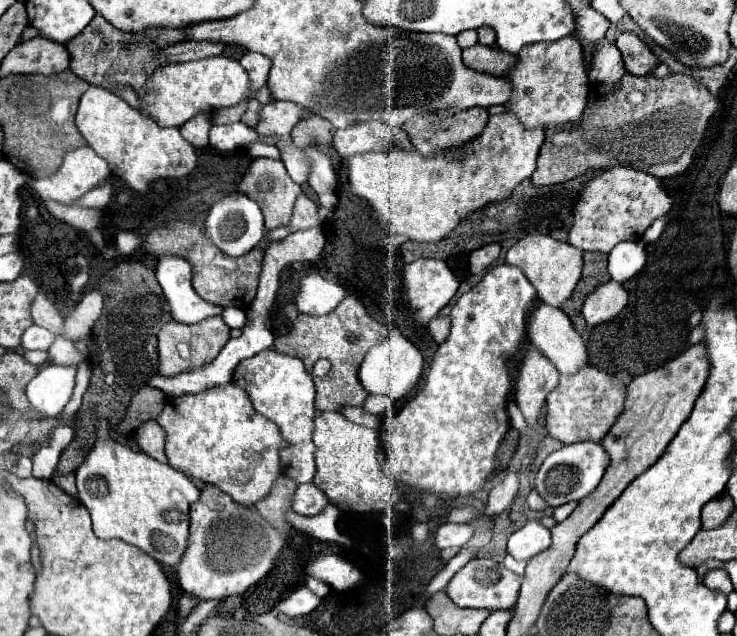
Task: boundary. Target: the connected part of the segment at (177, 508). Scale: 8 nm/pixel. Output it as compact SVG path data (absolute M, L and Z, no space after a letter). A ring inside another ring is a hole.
M107 418L97 420L95 444L75 472L79 500L91 514L93 532L103 540L125 540L145 550L157 562L175 566L187 546L189 506L199 498L199 490L185 474L173 470L169 464L113 440L107 426Z

